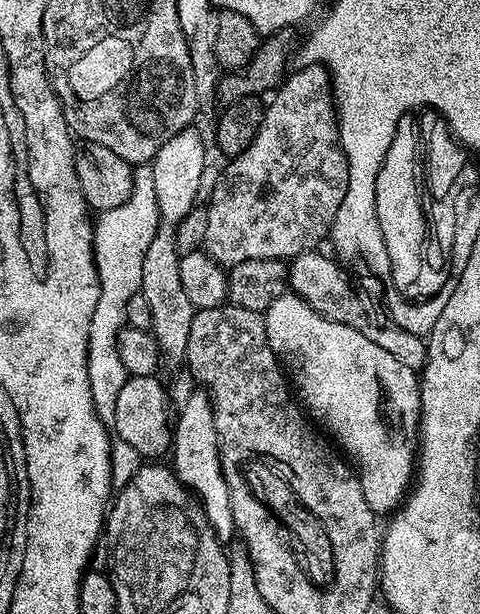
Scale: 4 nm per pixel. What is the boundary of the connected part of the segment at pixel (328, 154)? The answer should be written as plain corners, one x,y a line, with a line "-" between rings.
305,65
301,71
292,70
279,84
277,90
270,96
269,102
263,108
263,120
261,129
257,129
257,137
241,154
234,156
231,163
219,175
215,188
211,191
211,200
205,203
209,226
205,229
205,241
202,250
206,251
216,263
224,268
236,267
241,261
253,261
254,259
282,259
291,261
296,255
306,251
316,250
322,239
326,240
331,233
331,226
337,217
337,209
341,209
343,195
347,191
349,173
347,172
347,158
343,147
339,144
339,120
335,113
335,100
333,98
333,84
328,68
322,65

